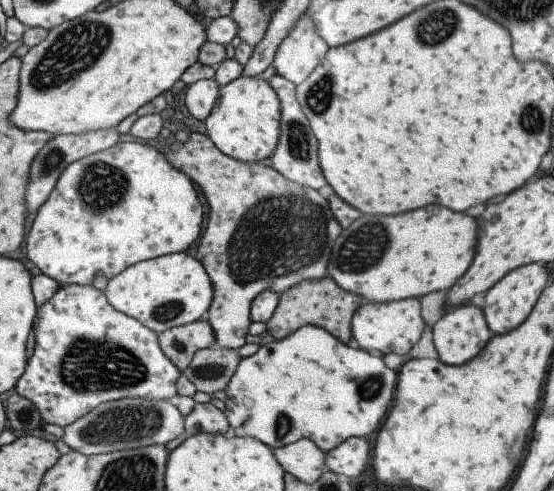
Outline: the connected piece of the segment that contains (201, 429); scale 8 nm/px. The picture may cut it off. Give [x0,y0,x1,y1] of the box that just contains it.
[183,403,230,434]

